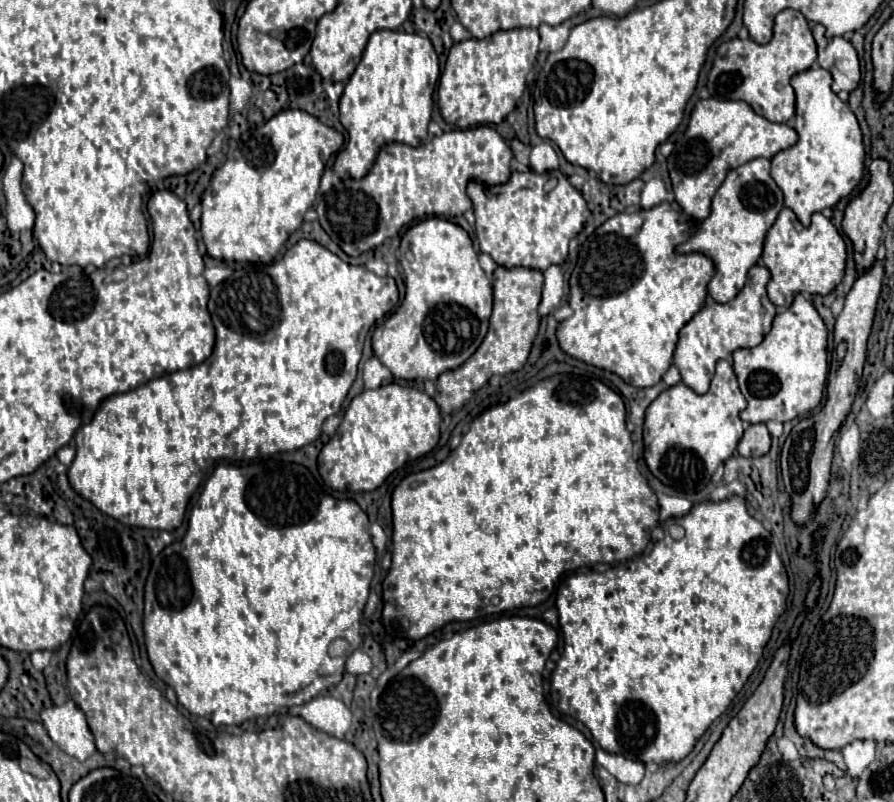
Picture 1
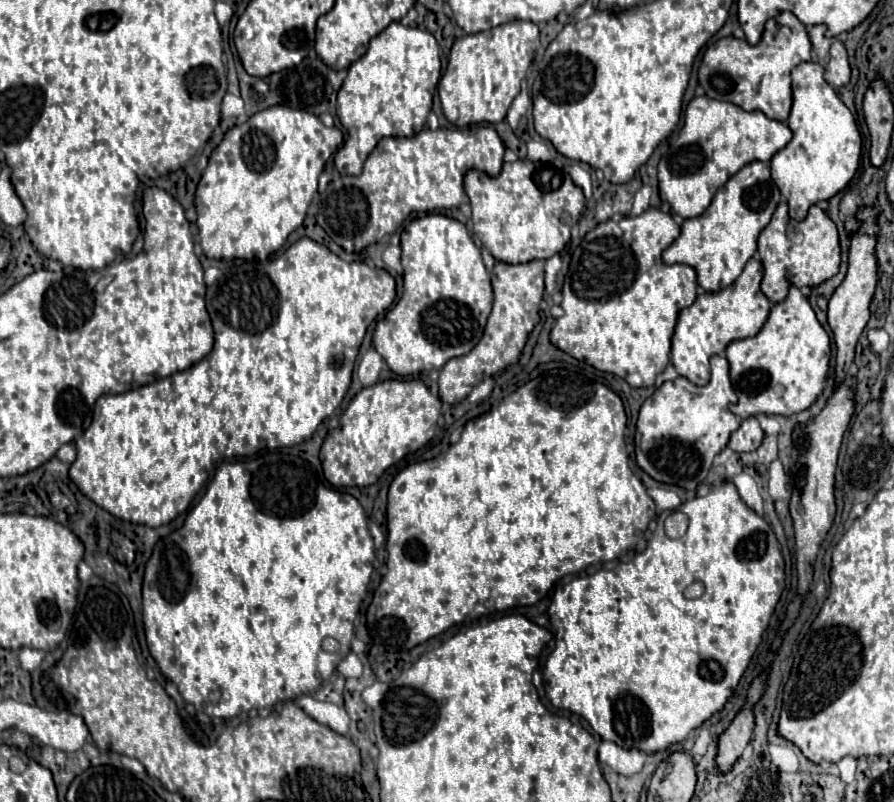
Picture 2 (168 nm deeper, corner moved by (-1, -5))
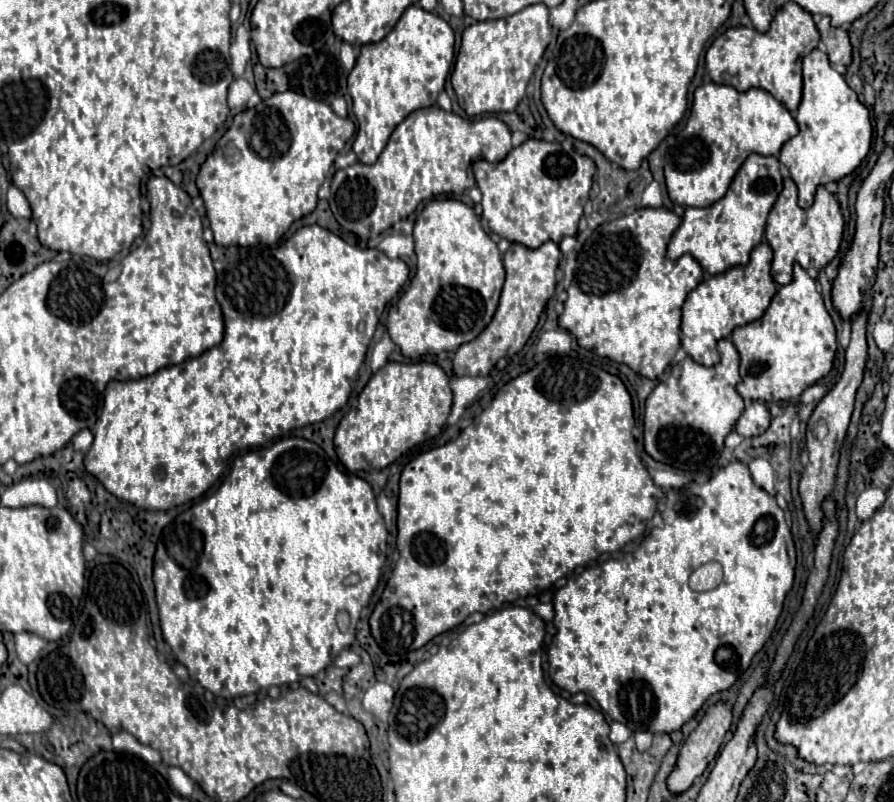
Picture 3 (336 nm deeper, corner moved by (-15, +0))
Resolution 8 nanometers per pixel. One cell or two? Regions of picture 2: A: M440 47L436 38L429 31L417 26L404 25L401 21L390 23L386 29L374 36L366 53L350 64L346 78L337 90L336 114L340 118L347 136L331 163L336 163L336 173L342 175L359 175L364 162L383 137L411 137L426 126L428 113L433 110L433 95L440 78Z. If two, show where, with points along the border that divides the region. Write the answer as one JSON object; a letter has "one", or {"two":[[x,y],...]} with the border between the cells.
{"A":"one"}

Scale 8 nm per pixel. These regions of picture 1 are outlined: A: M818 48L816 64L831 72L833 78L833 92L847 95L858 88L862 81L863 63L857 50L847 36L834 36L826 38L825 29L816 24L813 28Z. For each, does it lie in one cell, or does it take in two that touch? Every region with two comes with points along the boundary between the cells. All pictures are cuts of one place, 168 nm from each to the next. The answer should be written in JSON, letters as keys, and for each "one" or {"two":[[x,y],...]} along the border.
{"A":"one"}

